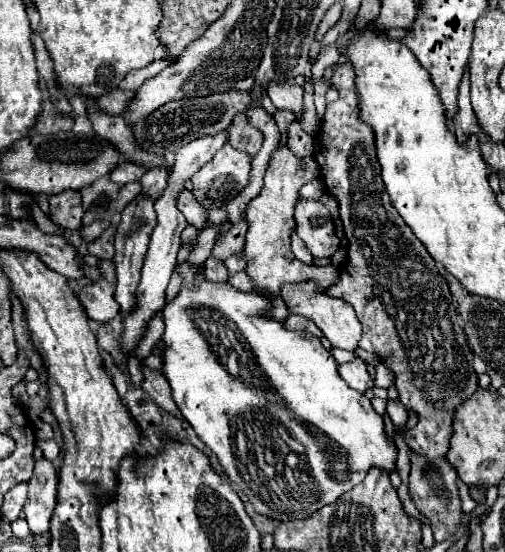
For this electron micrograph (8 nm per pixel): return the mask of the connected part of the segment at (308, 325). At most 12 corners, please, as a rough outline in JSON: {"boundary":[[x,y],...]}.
{"boundary":[[290,314],[286,318],[286,328],[308,330],[322,338],[322,332],[312,320],[304,316]]}

